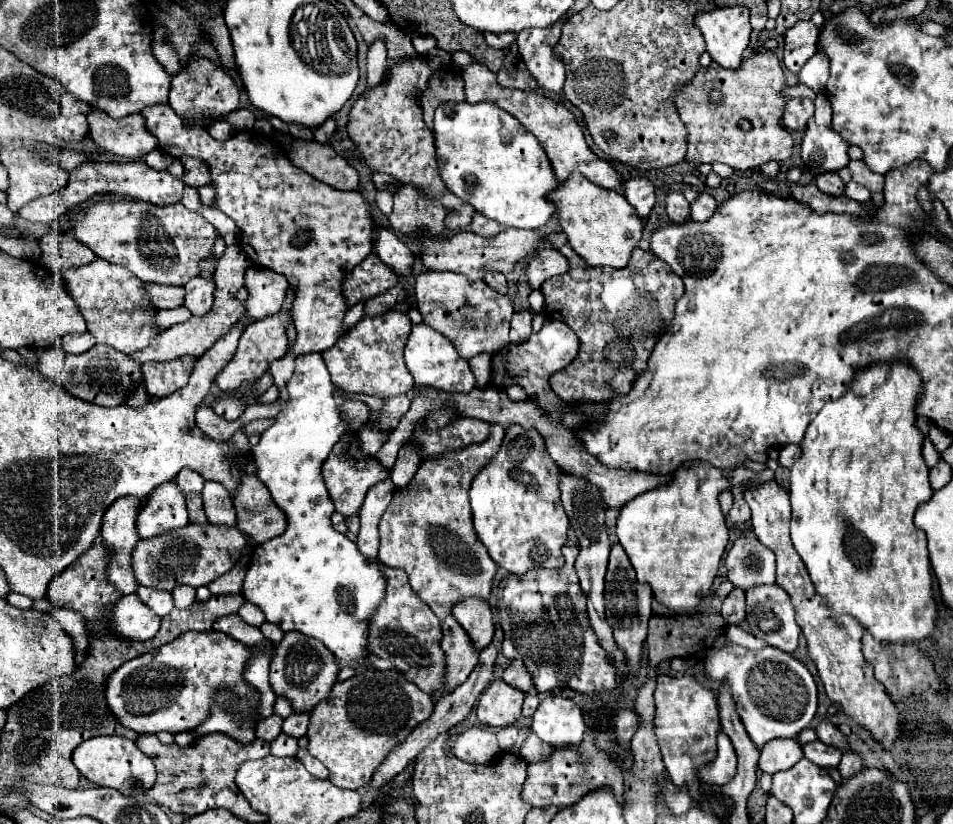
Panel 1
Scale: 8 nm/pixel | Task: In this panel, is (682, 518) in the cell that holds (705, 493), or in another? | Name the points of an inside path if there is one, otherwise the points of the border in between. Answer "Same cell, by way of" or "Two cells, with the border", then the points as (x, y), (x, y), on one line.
Same cell, by way of (697, 507)

